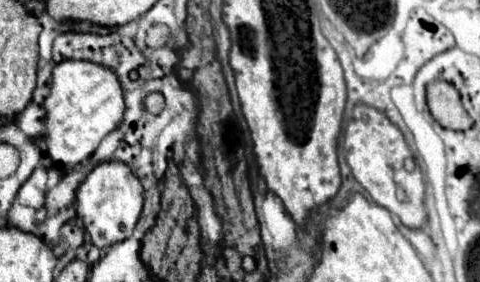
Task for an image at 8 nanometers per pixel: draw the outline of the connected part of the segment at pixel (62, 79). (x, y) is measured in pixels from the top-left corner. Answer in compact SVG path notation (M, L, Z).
M62 61L52 69L52 85L48 97L42 101L42 109L46 125L46 155L54 165L68 171L86 161L100 141L118 127L126 107L114 71L90 61Z

